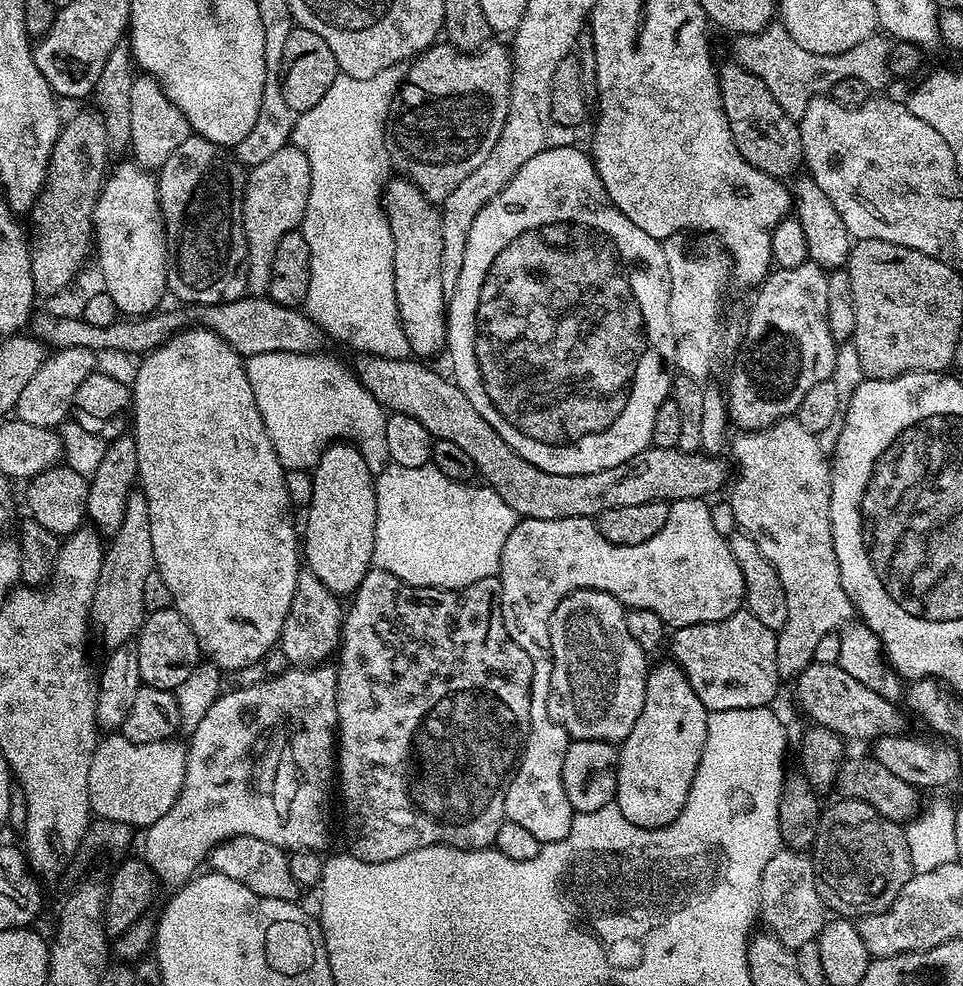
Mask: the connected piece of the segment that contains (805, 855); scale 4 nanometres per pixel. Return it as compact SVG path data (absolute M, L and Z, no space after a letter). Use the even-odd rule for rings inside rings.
M781 850L766 862L760 883L758 916L775 939L793 950L802 946L802 942L810 942L819 936L826 923L826 909L824 899L816 889L816 871L808 852Z

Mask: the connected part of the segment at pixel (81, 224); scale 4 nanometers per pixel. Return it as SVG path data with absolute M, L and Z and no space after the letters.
M80 112L69 120L67 117L48 163L48 180L36 199L36 205L31 210L31 215L36 216L36 232L40 235L40 241L31 249L32 277L37 297L47 298L64 291L76 279L77 273L85 267L84 259L90 256L90 249L94 244L92 215L109 168L108 128L104 125L103 118L96 112Z

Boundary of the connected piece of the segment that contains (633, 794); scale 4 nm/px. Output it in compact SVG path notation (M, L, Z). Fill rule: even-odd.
M674 662L667 663L660 664L657 668L655 665L649 671L642 714L638 714L638 722L634 722L634 730L630 730L630 734L618 748L620 765L614 803L625 818L634 822L634 826L643 828L661 828L674 822L674 818L678 818L690 794L694 774L700 765L708 729L710 715L708 709L702 706L702 702L698 702L698 694L694 694L681 668Z

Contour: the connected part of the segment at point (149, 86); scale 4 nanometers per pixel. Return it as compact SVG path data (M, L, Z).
M147 74L135 77L130 86L129 106L130 128L127 135L132 137L135 163L142 168L159 170L166 162L166 158L170 158L170 154L174 154L174 150L178 150L178 146L182 146L182 142L186 142L186 138L190 135L186 118L182 110L178 110L178 106L174 106L174 102L166 98L159 82Z

